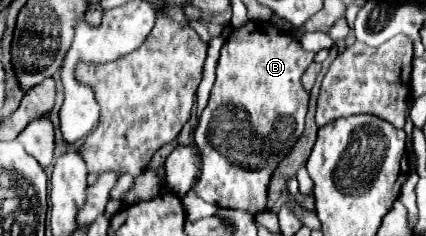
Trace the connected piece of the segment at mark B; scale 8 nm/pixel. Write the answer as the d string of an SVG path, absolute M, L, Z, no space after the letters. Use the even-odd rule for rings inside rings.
M248 21L240 29L234 29L226 39L220 61L216 67L216 83L212 87L208 105L202 111L200 123L194 133L194 141L200 149L204 167L194 193L216 207L224 209L242 209L256 215L266 205L266 189L270 183L270 175L276 165L286 157L286 153L294 147L304 131L304 115L308 109L308 93L302 89L300 77L312 63L314 53L302 49L298 39L290 33L278 29L274 23ZM220 107L230 107L232 113L218 113Z

